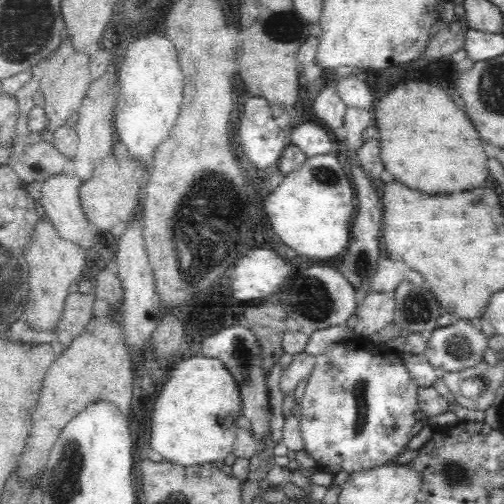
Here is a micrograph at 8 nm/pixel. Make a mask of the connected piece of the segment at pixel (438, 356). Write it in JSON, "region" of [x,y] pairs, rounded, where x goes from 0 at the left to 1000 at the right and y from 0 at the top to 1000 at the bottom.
{"region":[[[905,635],[901,643],[869,649],[849,667],[843,704],[867,734],[911,738],[958,712],[966,671],[942,643]]]}

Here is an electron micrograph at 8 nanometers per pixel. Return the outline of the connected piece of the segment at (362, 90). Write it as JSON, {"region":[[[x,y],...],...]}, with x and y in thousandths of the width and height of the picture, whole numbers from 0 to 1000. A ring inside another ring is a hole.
{"region":[[[704,147],[687,157],[667,159],[667,185],[690,216],[742,224],[748,194],[734,175],[722,167],[722,159],[714,159],[714,153]]]}

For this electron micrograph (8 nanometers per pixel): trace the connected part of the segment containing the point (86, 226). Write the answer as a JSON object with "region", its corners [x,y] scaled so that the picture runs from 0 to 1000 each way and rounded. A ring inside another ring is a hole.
{"region":[[[131,331],[113,343],[93,349],[81,363],[79,395],[83,413],[99,429],[105,444],[113,450],[115,462],[127,472],[155,478],[167,492],[185,490],[190,458],[173,438],[171,425],[163,413],[159,385],[161,357],[143,347],[139,331]]]}

